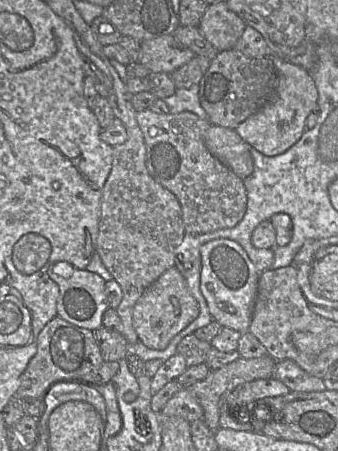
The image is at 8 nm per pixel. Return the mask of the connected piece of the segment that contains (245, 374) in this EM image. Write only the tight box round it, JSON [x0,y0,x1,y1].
[185,355,276,433]

